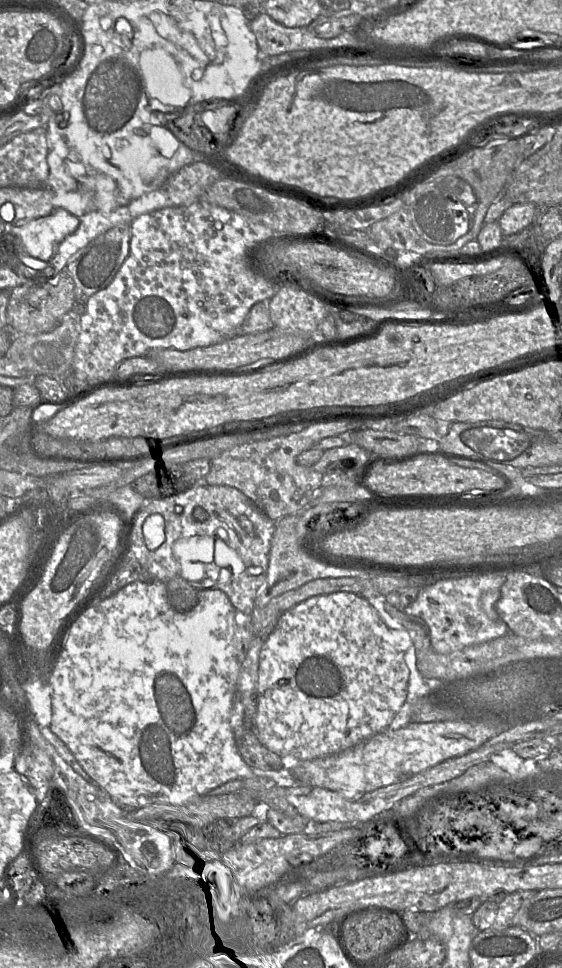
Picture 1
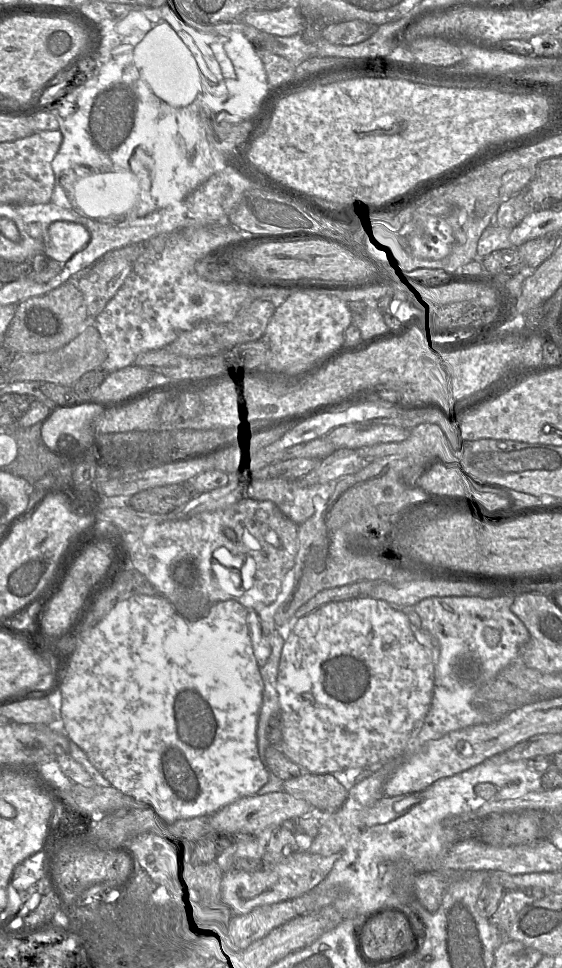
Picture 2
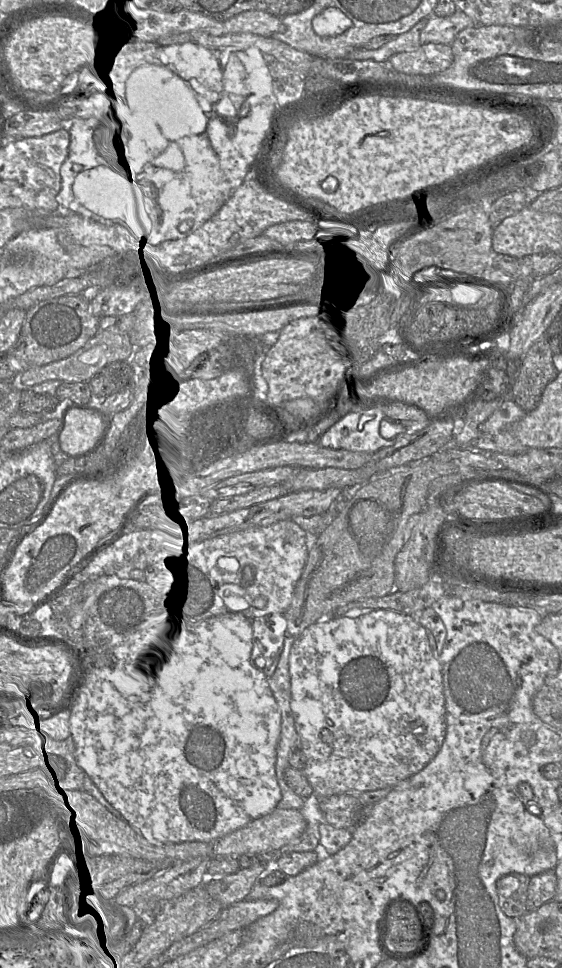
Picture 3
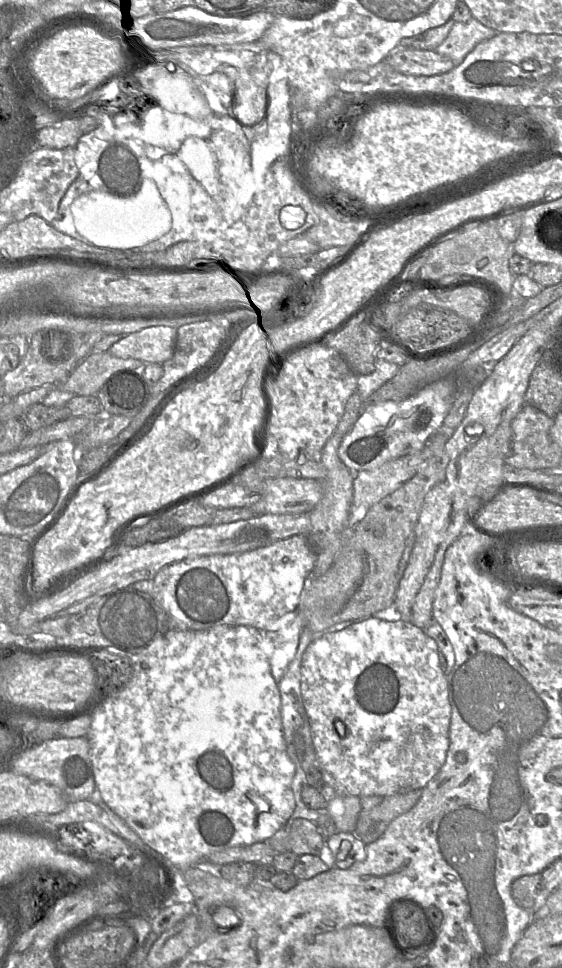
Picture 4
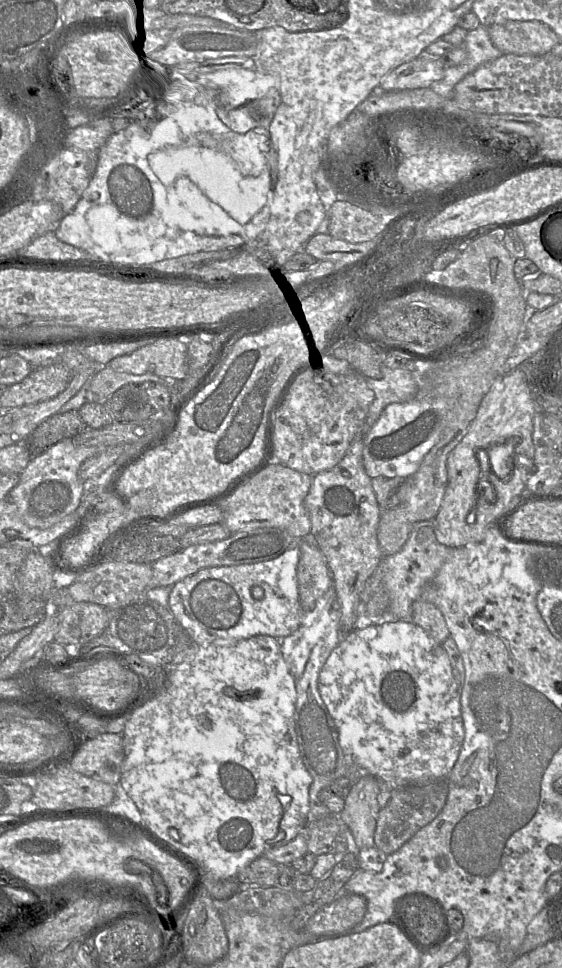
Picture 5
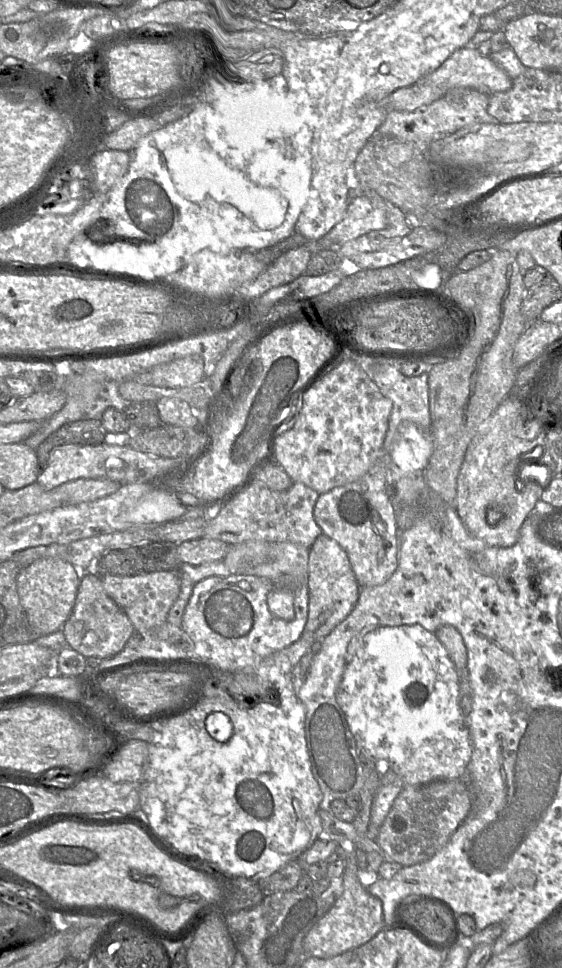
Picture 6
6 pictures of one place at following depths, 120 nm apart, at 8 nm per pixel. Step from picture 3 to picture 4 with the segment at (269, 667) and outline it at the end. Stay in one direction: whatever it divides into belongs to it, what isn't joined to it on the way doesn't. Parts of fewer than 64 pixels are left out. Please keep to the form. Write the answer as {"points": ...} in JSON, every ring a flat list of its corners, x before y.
{"points":[[299,611,289,612,262,632,263,651,269,659,273,677,279,681,297,653,304,620]]}

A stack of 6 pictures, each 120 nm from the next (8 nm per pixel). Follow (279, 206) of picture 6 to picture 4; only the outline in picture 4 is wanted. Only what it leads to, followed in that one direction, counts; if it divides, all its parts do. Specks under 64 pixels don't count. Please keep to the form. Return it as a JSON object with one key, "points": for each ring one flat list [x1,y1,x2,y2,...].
{"points":[[190,136,183,141,179,149,175,152,167,152,157,146,154,146,152,151,146,151,145,154,148,159,156,161,165,157,163,153,175,154,175,159,177,159,178,163,190,170,190,173,193,174,193,176,200,182,209,195,220,203,221,184,217,174,216,161,212,149,204,139,196,136]]}

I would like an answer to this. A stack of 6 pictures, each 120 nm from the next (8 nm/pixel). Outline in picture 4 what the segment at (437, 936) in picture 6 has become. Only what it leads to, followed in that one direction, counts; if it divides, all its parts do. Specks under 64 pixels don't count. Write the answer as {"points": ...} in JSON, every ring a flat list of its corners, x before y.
{"points":[[400,898,388,909,387,928,393,931,402,950,431,946,437,936,423,907,416,901]]}

